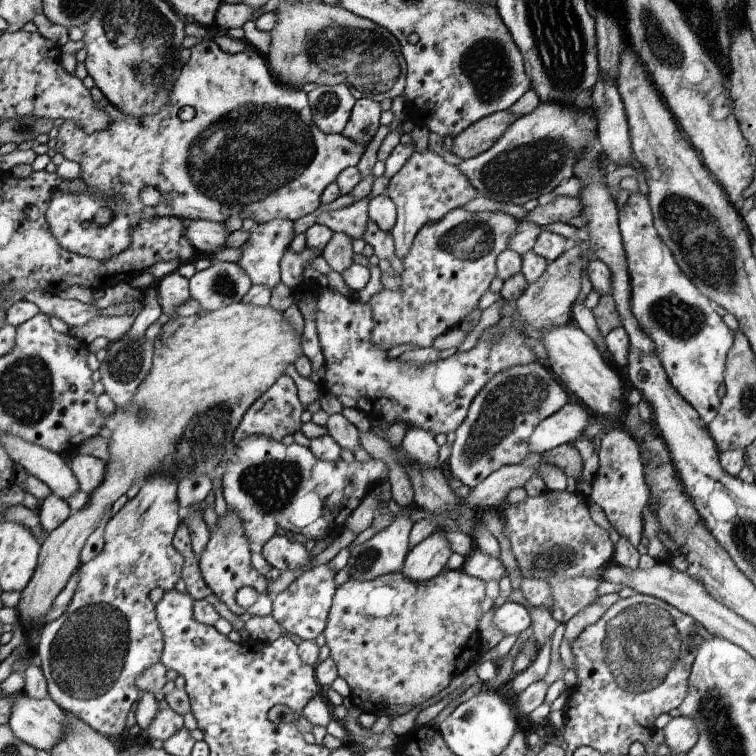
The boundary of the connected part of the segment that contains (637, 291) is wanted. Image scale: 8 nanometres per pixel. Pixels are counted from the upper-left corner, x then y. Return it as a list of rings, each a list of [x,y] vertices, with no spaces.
[[[645,190],[629,194],[628,202],[620,211],[620,229],[632,277],[634,316],[654,341],[658,358],[673,387],[697,409],[697,414],[707,424],[716,416],[721,403],[718,386],[723,382],[726,354],[732,346],[735,330],[724,323],[716,313],[716,304],[685,275],[669,246],[661,239]]]

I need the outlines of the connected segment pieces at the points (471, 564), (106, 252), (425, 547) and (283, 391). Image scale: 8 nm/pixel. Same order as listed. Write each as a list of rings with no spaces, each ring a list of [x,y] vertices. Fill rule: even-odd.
[[[474,547],[474,550],[465,557],[462,569],[465,573],[469,573],[470,576],[480,578],[480,580],[490,582],[490,580],[496,580],[499,582],[504,576],[508,576],[504,564],[500,557],[490,556],[489,553],[480,552],[478,547]]]
[[[209,36],[191,47],[191,56],[186,68],[182,68],[178,84],[174,84],[169,103],[156,114],[128,116],[113,105],[98,87],[92,88],[94,104],[110,116],[110,126],[101,132],[88,133],[76,121],[64,120],[56,136],[55,151],[80,164],[80,178],[92,190],[92,194],[59,194],[49,204],[49,226],[62,248],[78,256],[104,262],[128,250],[136,228],[154,216],[176,216],[191,221],[214,220],[220,224],[236,216],[262,225],[272,220],[296,222],[303,216],[314,214],[321,204],[326,186],[332,184],[345,168],[356,167],[368,144],[357,144],[342,133],[322,132],[313,119],[306,92],[284,82],[276,82],[270,71],[264,55],[260,56],[252,47],[247,46],[236,54],[226,53],[218,47],[214,37]],[[184,106],[196,110],[196,116],[190,122],[184,122],[178,116]],[[144,186],[158,188],[174,202],[160,202],[156,208],[144,208],[138,200]],[[102,206],[110,206],[113,210],[112,222],[106,226],[100,226],[94,220],[97,209]]]
[[[445,529],[432,533],[418,546],[413,546],[401,570],[410,580],[426,582],[445,570],[446,562],[452,555],[448,546]]]
[[[282,375],[274,384],[244,412],[242,422],[238,424],[234,432],[231,432],[233,443],[238,443],[252,434],[262,434],[273,437],[274,440],[282,440],[286,435],[293,435],[302,428],[300,415],[305,410],[298,398],[296,383],[289,375]]]

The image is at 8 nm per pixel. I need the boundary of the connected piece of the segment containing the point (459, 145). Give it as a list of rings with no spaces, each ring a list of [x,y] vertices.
[[[510,108],[488,115],[453,138],[452,152],[462,161],[478,156],[492,148],[518,119]]]

